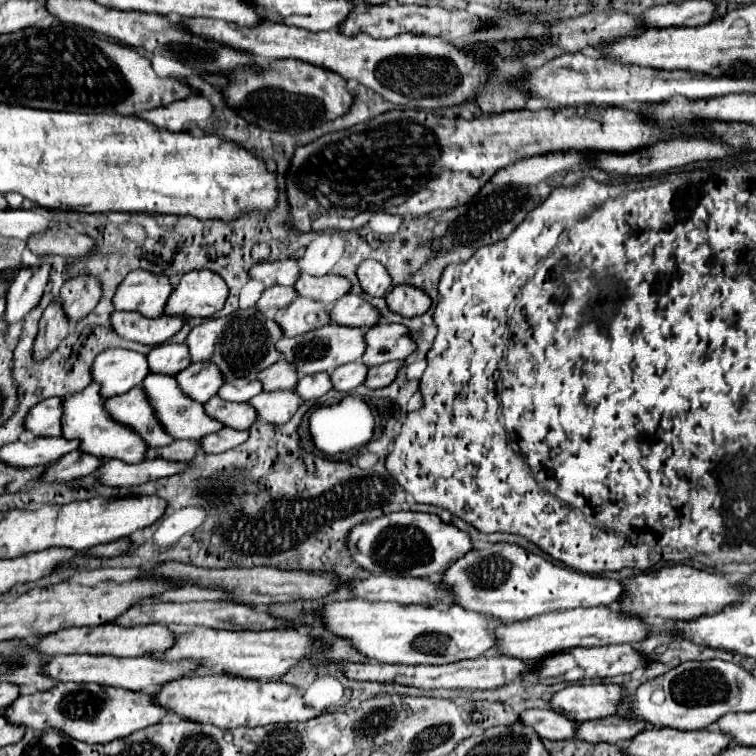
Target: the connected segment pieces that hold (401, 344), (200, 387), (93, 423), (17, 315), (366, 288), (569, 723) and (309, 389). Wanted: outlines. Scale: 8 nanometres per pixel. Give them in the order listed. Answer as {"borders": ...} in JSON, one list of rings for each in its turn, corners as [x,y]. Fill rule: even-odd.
{"borders":[[[[379,322],[367,328],[365,344],[367,348],[361,360],[369,368],[391,362],[391,360],[405,360],[415,350],[409,330],[403,324]]],[[[209,362],[189,364],[185,370],[177,372],[175,380],[177,380],[179,388],[183,390],[183,394],[187,394],[189,398],[193,398],[201,404],[205,400],[213,398],[217,394],[217,388],[221,388],[221,384],[223,384],[221,372],[217,372],[217,368],[213,368],[213,364],[209,364]]],[[[91,382],[85,390],[63,398],[63,416],[61,416],[61,436],[65,440],[79,440],[79,450],[85,454],[93,454],[101,460],[117,458],[123,462],[141,462],[145,458],[147,448],[141,448],[141,440],[129,432],[129,428],[121,428],[121,424],[113,424],[109,416],[105,416],[105,408],[101,408],[103,398],[99,394],[99,384]]],[[[41,260],[41,268],[25,268],[25,272],[19,272],[7,292],[7,310],[5,310],[5,324],[17,324],[21,322],[33,308],[37,308],[47,278],[49,278],[49,262]]],[[[375,260],[361,262],[357,268],[357,278],[359,278],[363,292],[369,296],[385,296],[385,292],[389,292],[391,288],[389,274]]],[[[525,710],[519,714],[519,722],[531,726],[541,738],[547,740],[573,738],[573,720],[553,710]]],[[[321,374],[321,376],[303,376],[297,386],[295,392],[301,396],[301,400],[317,400],[321,398],[325,392],[331,390],[331,380],[329,374]]]]}

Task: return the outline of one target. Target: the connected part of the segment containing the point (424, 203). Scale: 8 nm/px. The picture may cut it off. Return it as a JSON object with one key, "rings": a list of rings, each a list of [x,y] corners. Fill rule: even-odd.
{"rings":[[[593,104],[583,106],[559,106],[531,112],[526,108],[509,110],[465,120],[435,116],[429,110],[391,110],[369,122],[323,134],[321,138],[297,148],[291,156],[289,170],[285,174],[285,192],[289,202],[287,222],[299,232],[325,232],[325,230],[355,230],[367,224],[375,212],[389,212],[399,216],[425,216],[439,208],[449,210],[469,202],[481,186],[501,168],[521,162],[531,156],[543,156],[567,150],[599,150],[599,152],[633,152],[655,144],[657,132],[651,132],[649,124],[641,128],[637,110],[623,108],[597,108]]]}

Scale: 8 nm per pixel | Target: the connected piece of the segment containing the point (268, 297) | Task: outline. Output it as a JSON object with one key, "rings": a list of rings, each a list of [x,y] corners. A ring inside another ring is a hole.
{"rings":[[[273,286],[263,290],[261,298],[257,300],[257,310],[259,312],[271,312],[271,310],[281,310],[285,308],[285,304],[293,302],[297,298],[297,292],[293,292],[293,288],[289,286]]]}

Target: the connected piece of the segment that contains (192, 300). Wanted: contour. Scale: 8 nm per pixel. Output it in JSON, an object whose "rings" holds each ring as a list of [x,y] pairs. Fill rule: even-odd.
{"rings":[[[205,270],[205,272],[187,272],[181,276],[179,284],[173,288],[167,304],[165,314],[171,316],[185,316],[185,318],[213,318],[225,304],[225,296],[229,294],[229,288],[225,288],[225,280],[221,276]]]}

